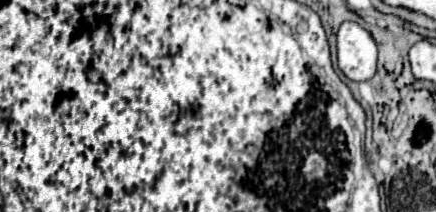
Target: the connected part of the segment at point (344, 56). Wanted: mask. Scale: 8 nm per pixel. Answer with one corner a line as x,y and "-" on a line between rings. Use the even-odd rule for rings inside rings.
345,21
337,33
339,69
351,81
367,81
375,75
377,45
361,25

